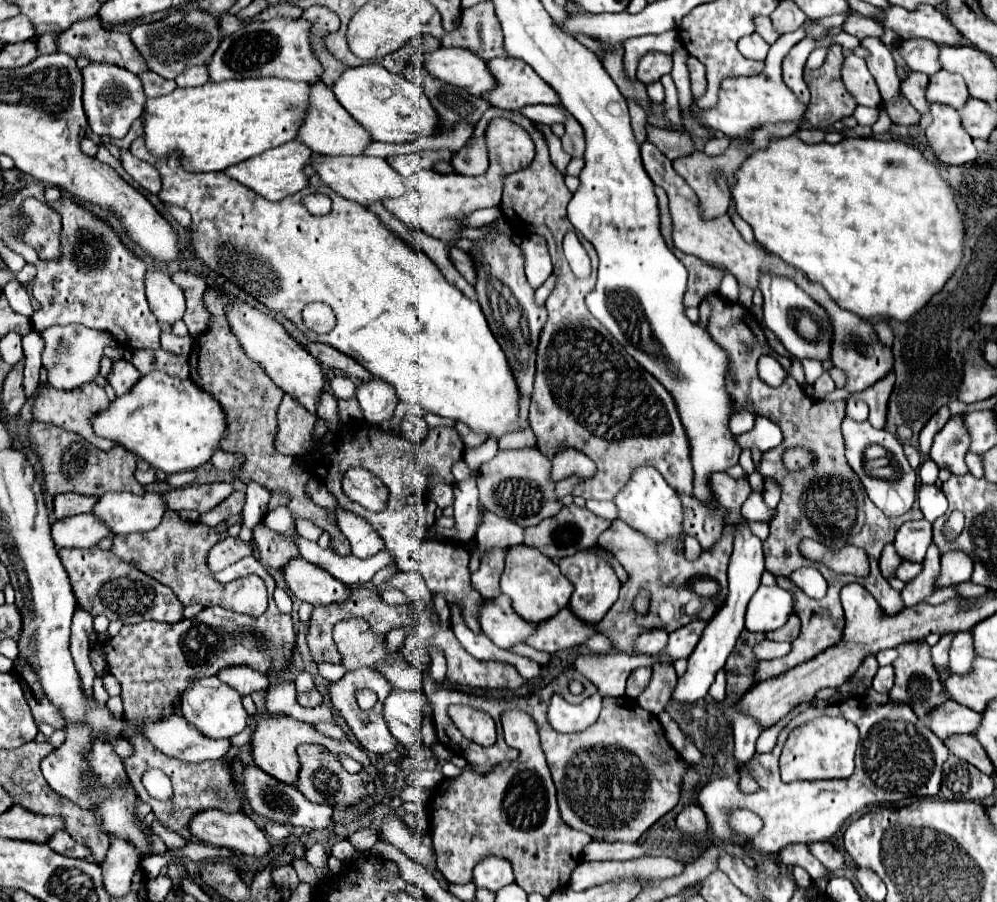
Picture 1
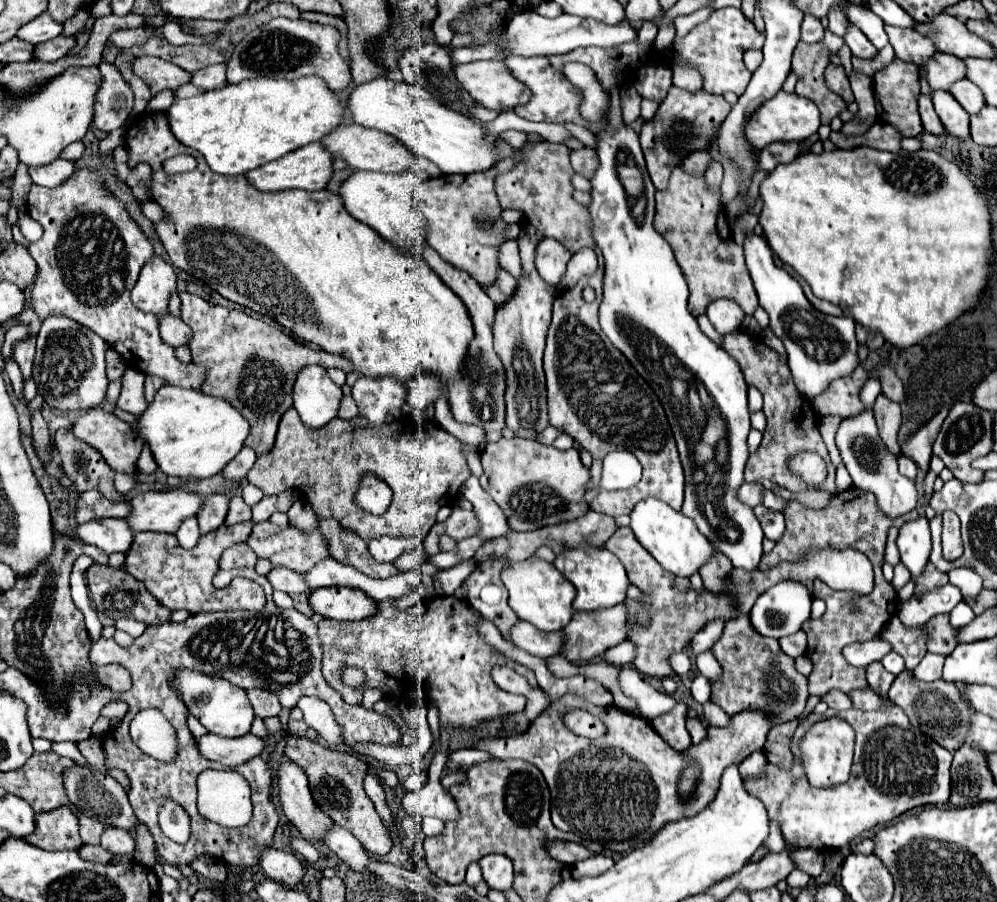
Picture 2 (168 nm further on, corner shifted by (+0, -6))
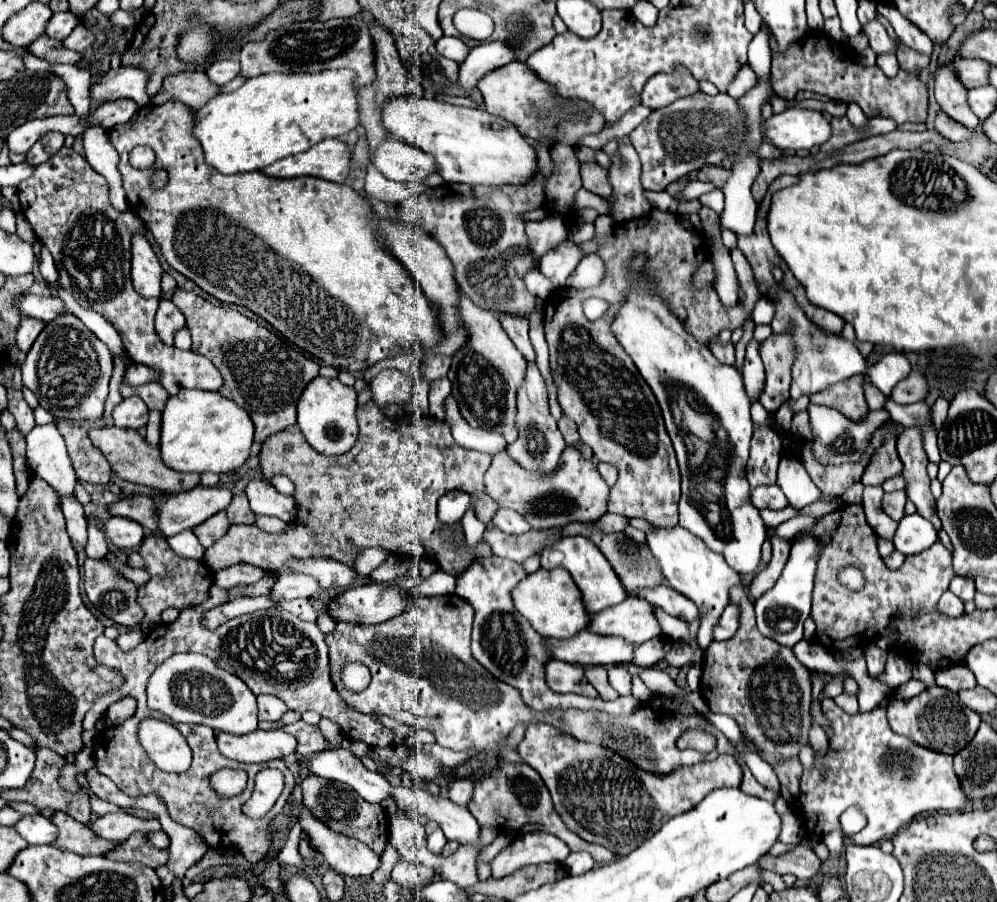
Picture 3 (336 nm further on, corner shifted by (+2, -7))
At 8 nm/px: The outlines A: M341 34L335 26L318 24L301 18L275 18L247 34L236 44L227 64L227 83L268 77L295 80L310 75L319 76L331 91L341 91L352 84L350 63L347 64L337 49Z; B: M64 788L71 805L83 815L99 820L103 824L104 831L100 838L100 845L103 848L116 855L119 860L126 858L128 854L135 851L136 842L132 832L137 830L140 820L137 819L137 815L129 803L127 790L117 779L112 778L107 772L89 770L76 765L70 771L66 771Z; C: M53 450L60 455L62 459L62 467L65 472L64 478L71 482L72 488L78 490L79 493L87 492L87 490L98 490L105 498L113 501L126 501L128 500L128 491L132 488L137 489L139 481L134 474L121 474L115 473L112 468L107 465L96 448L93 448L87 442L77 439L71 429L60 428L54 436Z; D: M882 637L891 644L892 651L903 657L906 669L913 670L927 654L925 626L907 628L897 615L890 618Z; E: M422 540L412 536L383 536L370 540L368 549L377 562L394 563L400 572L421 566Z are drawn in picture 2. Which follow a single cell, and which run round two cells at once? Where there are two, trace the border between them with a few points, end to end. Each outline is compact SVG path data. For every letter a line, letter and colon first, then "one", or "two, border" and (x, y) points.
A: one
B: two, border (104, 827), (108, 825), (118, 826), (131, 832)
C: two, border (116, 473), (112, 480), (112, 485), (126, 496)
D: one
E: two, border (420, 549), (411, 548), (393, 562)

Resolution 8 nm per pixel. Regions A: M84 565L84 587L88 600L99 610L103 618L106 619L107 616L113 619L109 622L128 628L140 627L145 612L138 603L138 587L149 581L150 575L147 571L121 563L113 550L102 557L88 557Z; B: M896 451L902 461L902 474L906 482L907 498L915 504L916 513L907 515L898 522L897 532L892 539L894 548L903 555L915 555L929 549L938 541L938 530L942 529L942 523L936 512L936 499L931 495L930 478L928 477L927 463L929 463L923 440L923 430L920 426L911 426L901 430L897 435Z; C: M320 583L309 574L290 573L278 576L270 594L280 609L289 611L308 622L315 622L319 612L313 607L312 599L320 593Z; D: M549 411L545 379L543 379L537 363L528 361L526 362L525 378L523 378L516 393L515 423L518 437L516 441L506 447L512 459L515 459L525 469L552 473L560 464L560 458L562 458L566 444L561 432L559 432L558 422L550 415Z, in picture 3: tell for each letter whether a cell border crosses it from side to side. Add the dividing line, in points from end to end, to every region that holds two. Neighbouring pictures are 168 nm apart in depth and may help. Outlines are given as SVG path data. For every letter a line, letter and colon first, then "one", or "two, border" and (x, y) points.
A: two, border (100, 557), (119, 572), (138, 586)
B: two, border (916, 513), (921, 514), (937, 530)
C: two, border (311, 599), (306, 597), (283, 599), (278, 605)
D: one

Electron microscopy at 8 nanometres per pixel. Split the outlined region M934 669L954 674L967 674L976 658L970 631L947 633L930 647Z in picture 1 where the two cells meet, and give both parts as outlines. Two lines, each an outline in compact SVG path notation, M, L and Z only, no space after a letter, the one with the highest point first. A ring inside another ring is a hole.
M970 631L952 633L952 642L948 653L949 670L954 674L967 674L976 658L973 637Z
M952 633L944 634L940 640L930 647L930 654L934 669L941 672L950 672L948 664L948 653L952 642Z

